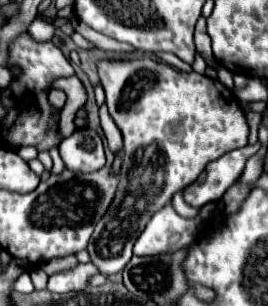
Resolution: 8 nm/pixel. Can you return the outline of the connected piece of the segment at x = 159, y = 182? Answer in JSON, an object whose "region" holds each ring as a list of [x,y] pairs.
{"region":[[[141,58],[129,62],[99,62],[99,78],[107,96],[109,114],[123,134],[125,156],[119,174],[119,192],[115,194],[107,216],[103,216],[103,220],[99,220],[95,226],[87,252],[101,274],[117,274],[131,260],[137,234],[143,232],[149,216],[163,204],[171,202],[171,196],[177,190],[193,184],[193,180],[197,180],[211,160],[245,146],[249,126],[237,96],[219,80],[211,80],[205,74],[185,74],[153,58]]]}

